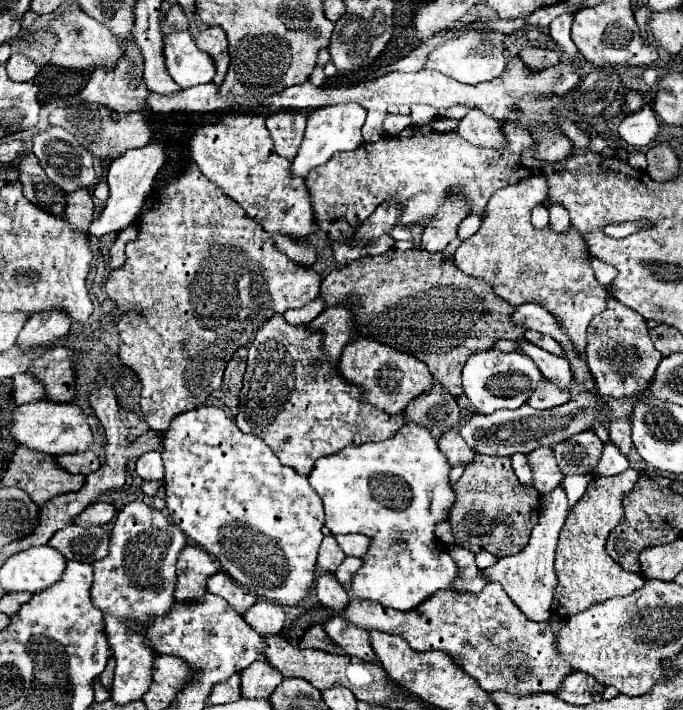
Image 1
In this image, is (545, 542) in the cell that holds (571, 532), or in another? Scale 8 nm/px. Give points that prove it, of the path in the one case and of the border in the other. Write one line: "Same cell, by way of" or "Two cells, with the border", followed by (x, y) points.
Two cells, with the border (553, 616), (552, 603), (558, 584), (558, 578), (554, 569), (556, 547), (561, 528), (563, 528), (568, 514)

